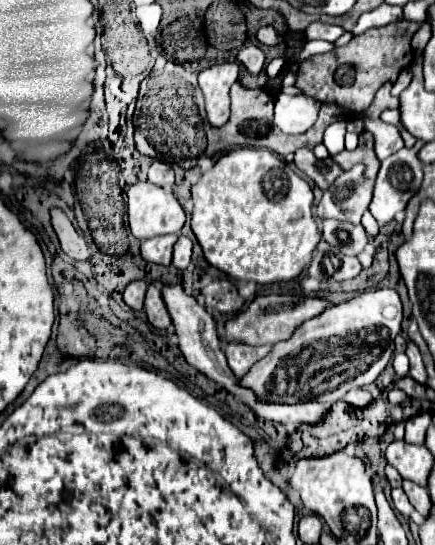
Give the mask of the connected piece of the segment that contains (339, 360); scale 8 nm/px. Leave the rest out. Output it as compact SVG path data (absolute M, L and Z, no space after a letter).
M383 288L357 294L347 302L331 306L319 318L305 322L287 342L277 342L269 356L239 378L239 386L253 390L261 402L289 404L289 398L291 402L303 402L331 392L339 384L367 372L377 360L381 374L393 356L393 340L401 332L401 320L403 306L395 290Z

